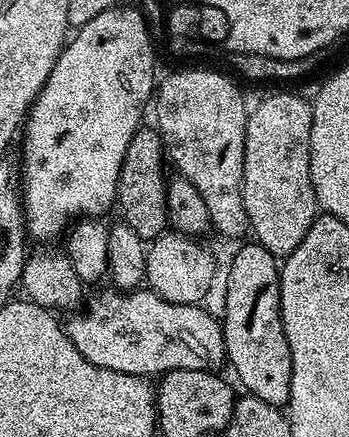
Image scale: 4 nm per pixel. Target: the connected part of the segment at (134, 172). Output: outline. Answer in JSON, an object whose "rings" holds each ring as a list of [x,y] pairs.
{"rings":[[[141,127],[136,130],[134,139],[126,147],[126,159],[118,175],[118,209],[124,212],[122,221],[130,226],[143,239],[155,239],[169,228],[166,211],[166,153],[160,134],[155,128]]]}

